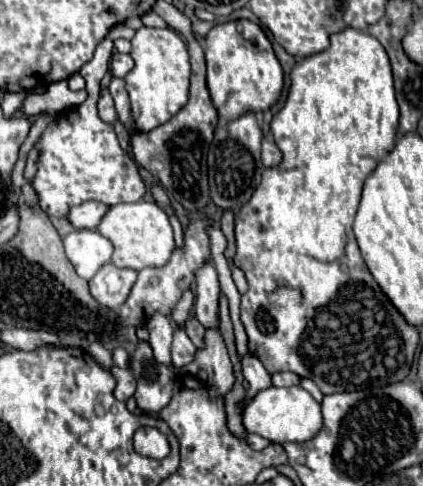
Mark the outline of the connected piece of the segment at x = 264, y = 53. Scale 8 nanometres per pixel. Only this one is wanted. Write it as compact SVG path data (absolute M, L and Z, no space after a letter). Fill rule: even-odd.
M237 20L211 28L205 36L205 60L207 88L219 118L235 120L243 112L265 112L277 104L283 90L283 70L271 42L257 24Z

